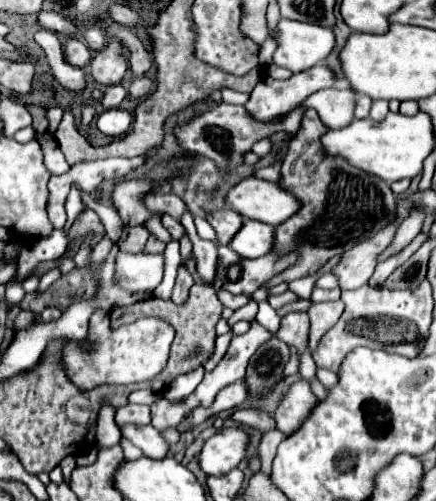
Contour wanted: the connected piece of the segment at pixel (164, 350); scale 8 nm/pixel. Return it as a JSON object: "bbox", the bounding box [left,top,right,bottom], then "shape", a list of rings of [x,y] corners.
{"bbox":[63,309,175,389],"shape":[[[99,309],[89,321],[89,339],[95,341],[95,347],[91,351],[81,351],[81,347],[73,341],[63,351],[67,377],[81,389],[93,389],[103,383],[139,383],[153,379],[167,363],[173,337],[175,329],[159,317],[143,317],[111,331],[109,314]]]}

